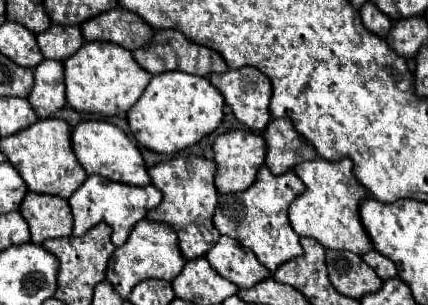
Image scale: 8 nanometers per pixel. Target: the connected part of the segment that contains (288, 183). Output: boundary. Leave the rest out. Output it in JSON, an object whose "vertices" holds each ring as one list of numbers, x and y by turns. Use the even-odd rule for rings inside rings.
{"vertices":[[266,165,260,167,256,181,244,193,224,193,218,195,218,205,214,213,214,225,222,235,238,239,244,247,254,251,258,261,274,273,288,259,300,257,300,237,292,231,288,223,288,205,296,195,304,191,304,183,294,175,294,171,286,171,282,175,272,175]]}

